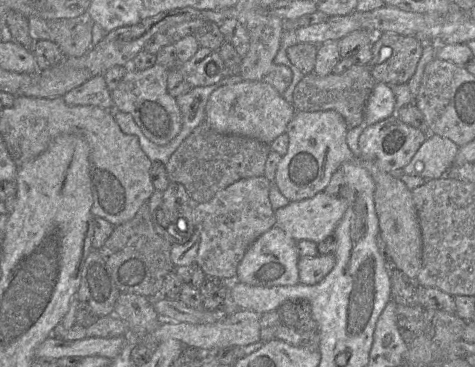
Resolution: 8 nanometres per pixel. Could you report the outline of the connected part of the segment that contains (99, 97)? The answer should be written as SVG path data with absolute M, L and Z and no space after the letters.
M104 75L92 77L82 85L67 92L63 96L63 100L69 106L92 105L113 110L111 91L107 87Z

